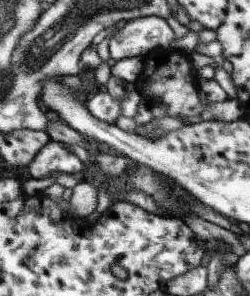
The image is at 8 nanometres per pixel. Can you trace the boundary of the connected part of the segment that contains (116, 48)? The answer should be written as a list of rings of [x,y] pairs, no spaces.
[[[147,16],[128,21],[110,37],[110,59],[118,61],[149,55],[170,46],[174,30],[165,17]]]

